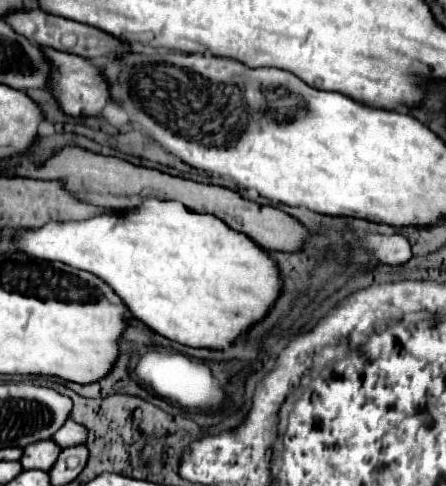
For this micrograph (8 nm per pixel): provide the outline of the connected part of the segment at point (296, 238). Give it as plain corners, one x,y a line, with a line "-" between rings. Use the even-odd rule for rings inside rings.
77,146
59,150
47,164
43,164
39,168
21,166
21,168
17,168
17,176
29,176
29,178
37,178
37,180
63,180
65,188
69,188
75,194
75,198
85,200
85,202
93,202
95,206
117,208
117,210
135,208
149,198
177,200
193,212
215,214
227,226
231,226
233,230
245,232
247,236
251,236
255,242
259,242
267,250
299,252
303,248
303,244
311,238
311,232
297,218
281,212
275,206
269,206
269,204
261,206
257,202
245,200
235,190
213,186
213,184
199,184
193,180
163,174
159,170
133,166
125,160
93,154
93,152
77,148

